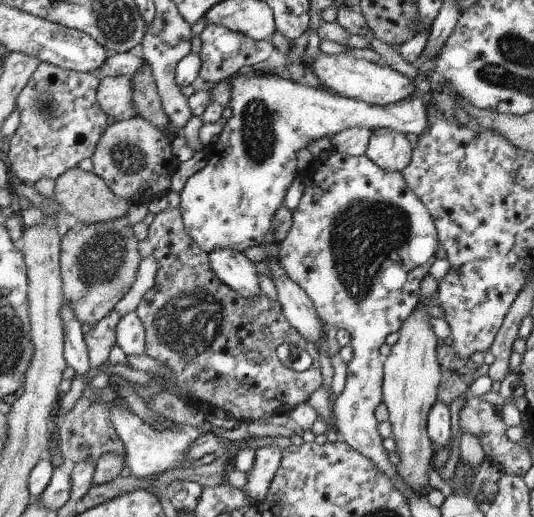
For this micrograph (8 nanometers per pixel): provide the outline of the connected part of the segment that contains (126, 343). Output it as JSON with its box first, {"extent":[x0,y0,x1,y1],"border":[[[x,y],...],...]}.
{"extent":[116,311,146,355],"border":[[[136,311],[126,313],[116,325],[116,343],[126,355],[139,355],[146,349],[146,326]]]}

